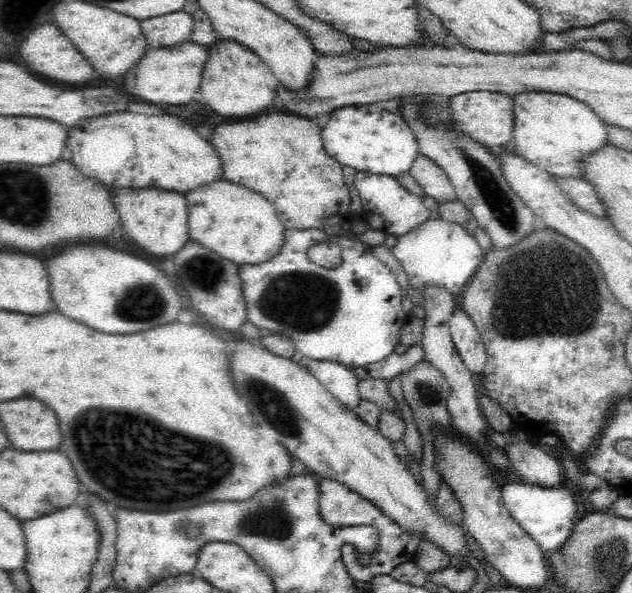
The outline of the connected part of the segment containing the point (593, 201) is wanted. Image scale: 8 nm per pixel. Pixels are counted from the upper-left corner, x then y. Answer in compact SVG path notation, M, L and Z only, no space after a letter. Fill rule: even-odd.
M550 174L550 178L562 188L562 192L566 193L566 196L574 200L574 204L580 209L586 210L596 217L606 217L606 205L598 198L598 193L592 184L573 177L558 177Z

